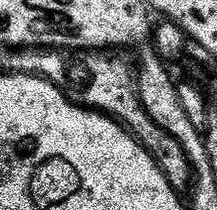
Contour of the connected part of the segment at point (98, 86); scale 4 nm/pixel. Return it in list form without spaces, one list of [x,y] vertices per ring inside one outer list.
[[[99,53],[94,56],[96,59],[91,63],[91,84],[87,87],[86,102],[92,108],[102,111],[104,115],[116,119],[122,127],[126,127],[132,137],[147,150],[149,157],[153,157],[157,169],[161,169],[165,181],[169,181],[174,191],[186,192],[193,178],[189,157],[185,157],[185,149],[181,149],[181,141],[165,133],[165,129],[161,129],[161,125],[157,125],[157,121],[153,121],[149,113],[145,113],[139,100],[139,89],[135,86],[136,72],[132,64],[130,67],[119,55],[122,54]]]

